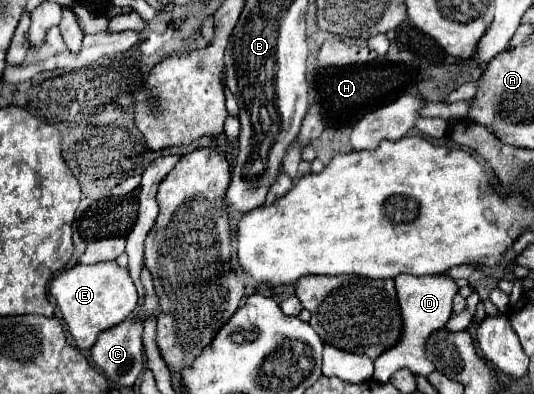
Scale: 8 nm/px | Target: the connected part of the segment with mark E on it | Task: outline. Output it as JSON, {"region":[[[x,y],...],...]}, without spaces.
{"region":[[[113,260],[91,264],[91,266],[73,266],[71,270],[61,272],[51,280],[49,294],[57,302],[63,320],[69,328],[69,334],[73,336],[79,350],[89,350],[95,344],[99,332],[127,320],[139,300],[129,270],[121,268]]]}

